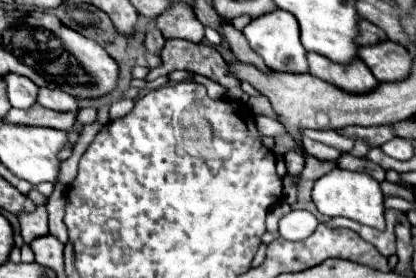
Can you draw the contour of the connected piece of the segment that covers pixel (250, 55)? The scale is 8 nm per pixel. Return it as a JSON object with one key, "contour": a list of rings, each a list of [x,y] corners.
{"contour":[[[222,24],[220,34],[230,42],[230,48],[232,48],[234,56],[236,56],[240,62],[252,64],[252,66],[256,66],[258,70],[262,70],[262,72],[266,72],[266,74],[270,72],[268,66],[262,62],[262,58],[258,58],[258,54],[248,46],[248,42],[246,42],[246,38],[244,38],[244,34],[242,34],[240,30],[234,30],[232,24]]]}

